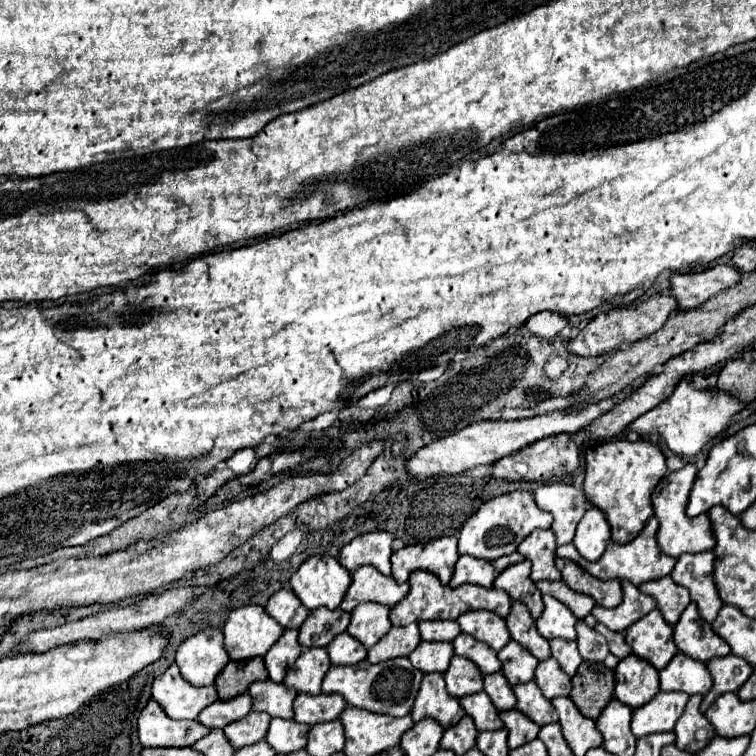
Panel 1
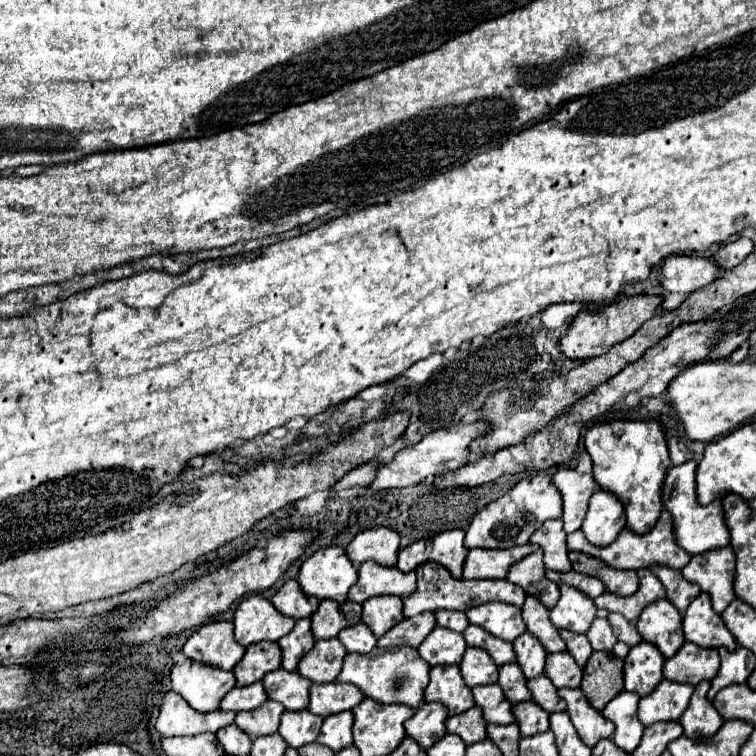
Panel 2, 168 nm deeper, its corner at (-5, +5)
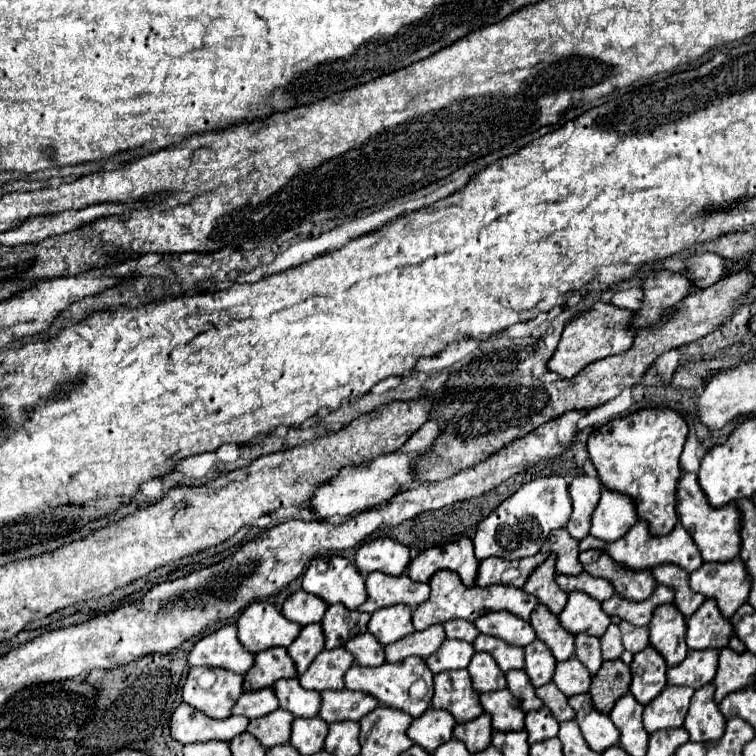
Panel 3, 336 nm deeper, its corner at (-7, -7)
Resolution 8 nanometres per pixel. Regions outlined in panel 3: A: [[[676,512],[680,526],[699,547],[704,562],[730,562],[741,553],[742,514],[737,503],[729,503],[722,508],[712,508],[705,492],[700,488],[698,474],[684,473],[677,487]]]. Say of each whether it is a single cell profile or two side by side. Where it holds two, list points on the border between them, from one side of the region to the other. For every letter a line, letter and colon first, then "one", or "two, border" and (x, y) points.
A: one

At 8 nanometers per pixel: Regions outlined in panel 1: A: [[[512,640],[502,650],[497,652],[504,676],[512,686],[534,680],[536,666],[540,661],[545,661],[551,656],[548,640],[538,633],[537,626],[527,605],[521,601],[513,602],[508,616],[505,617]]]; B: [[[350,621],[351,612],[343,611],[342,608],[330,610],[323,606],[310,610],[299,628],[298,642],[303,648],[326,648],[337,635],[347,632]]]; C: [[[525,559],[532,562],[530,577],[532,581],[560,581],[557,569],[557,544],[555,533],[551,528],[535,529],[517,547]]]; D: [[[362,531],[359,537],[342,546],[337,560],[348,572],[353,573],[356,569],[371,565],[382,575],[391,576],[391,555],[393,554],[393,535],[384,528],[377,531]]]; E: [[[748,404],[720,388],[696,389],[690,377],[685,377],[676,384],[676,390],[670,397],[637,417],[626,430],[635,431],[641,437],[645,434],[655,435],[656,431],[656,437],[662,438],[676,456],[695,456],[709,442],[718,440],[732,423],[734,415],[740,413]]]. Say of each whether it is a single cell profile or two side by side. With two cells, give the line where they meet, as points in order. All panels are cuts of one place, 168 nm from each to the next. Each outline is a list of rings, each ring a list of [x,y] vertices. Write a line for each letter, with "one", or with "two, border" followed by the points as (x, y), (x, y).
A: two, border (512, 640), (519, 642), (539, 661)
B: one
C: one
D: one
E: one

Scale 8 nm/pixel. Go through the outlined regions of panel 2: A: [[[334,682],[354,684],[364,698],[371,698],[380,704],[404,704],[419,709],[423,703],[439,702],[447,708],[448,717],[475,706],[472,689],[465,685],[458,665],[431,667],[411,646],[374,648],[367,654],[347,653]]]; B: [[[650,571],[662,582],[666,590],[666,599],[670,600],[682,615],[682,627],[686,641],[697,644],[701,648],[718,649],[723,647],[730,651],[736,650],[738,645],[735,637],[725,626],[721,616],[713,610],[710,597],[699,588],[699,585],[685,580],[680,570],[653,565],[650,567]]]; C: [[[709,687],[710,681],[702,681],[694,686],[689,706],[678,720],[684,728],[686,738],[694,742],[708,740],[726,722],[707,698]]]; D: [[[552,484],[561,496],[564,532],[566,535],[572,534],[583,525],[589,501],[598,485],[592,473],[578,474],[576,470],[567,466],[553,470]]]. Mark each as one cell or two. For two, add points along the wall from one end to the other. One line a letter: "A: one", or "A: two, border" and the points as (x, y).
A: two, border (431, 667), (429, 670), (429, 680), (423, 692), (424, 702)
B: two, border (701, 590), (688, 604), (683, 615)
C: one
D: one

